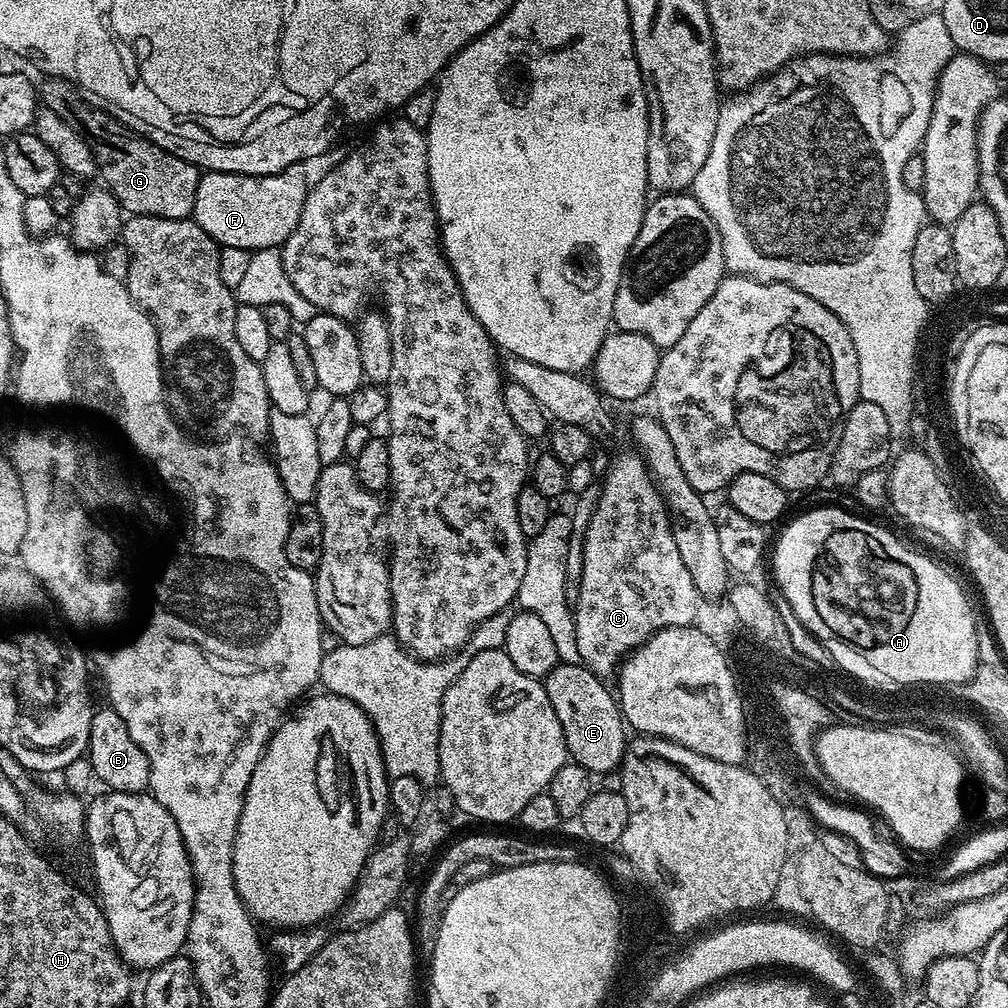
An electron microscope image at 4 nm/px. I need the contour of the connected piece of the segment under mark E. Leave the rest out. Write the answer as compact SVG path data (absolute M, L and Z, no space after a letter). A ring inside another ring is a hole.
M557 664L550 674L542 680L546 694L550 698L550 706L554 706L554 714L558 714L558 722L562 722L562 734L566 738L568 755L575 763L580 764L590 774L596 772L615 773L619 769L620 762L624 758L626 747L626 725L623 716L620 715L620 705L617 697L607 688L601 677L593 676L589 668L583 664Z

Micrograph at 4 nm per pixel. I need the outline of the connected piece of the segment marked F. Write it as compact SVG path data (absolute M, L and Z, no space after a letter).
M291 164L286 171L269 176L205 171L199 180L192 218L196 224L202 226L206 234L210 234L212 240L225 249L234 248L246 250L245 252L266 248L279 249L290 238L290 234L294 234L302 218L302 210L310 187L310 179L308 180L304 170L306 170L304 164Z

